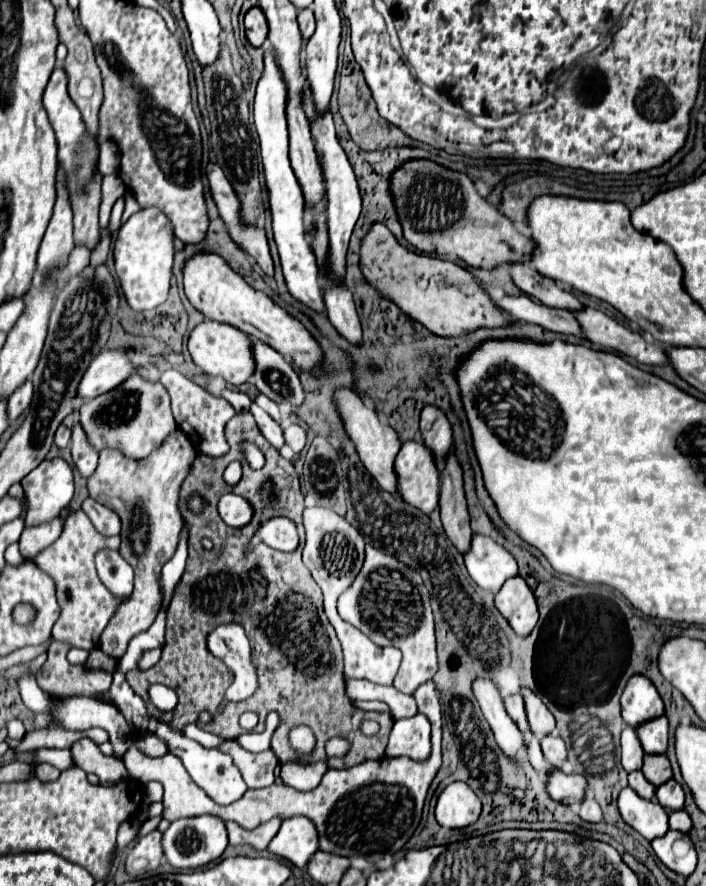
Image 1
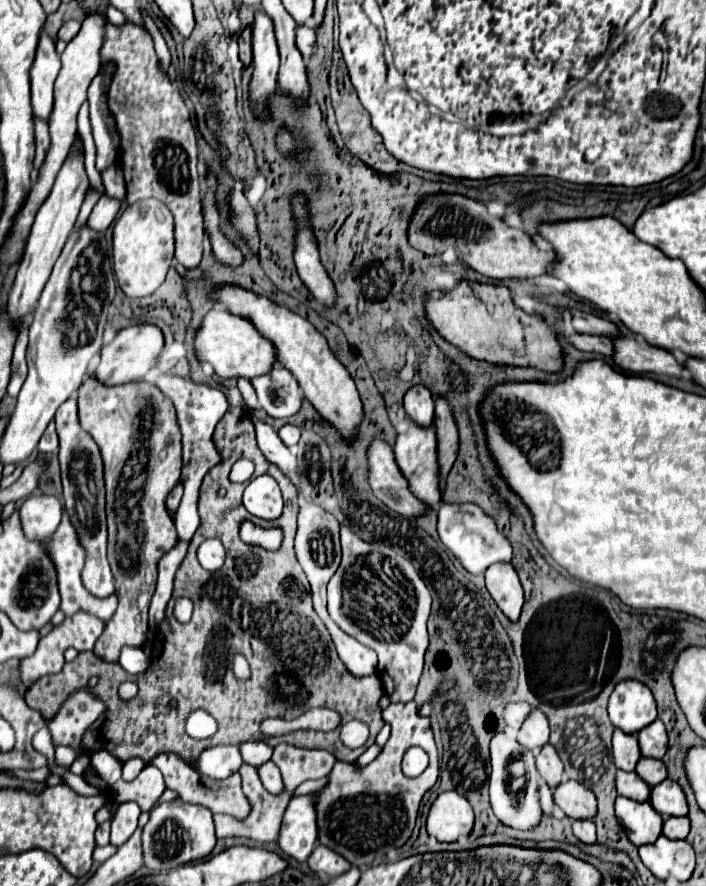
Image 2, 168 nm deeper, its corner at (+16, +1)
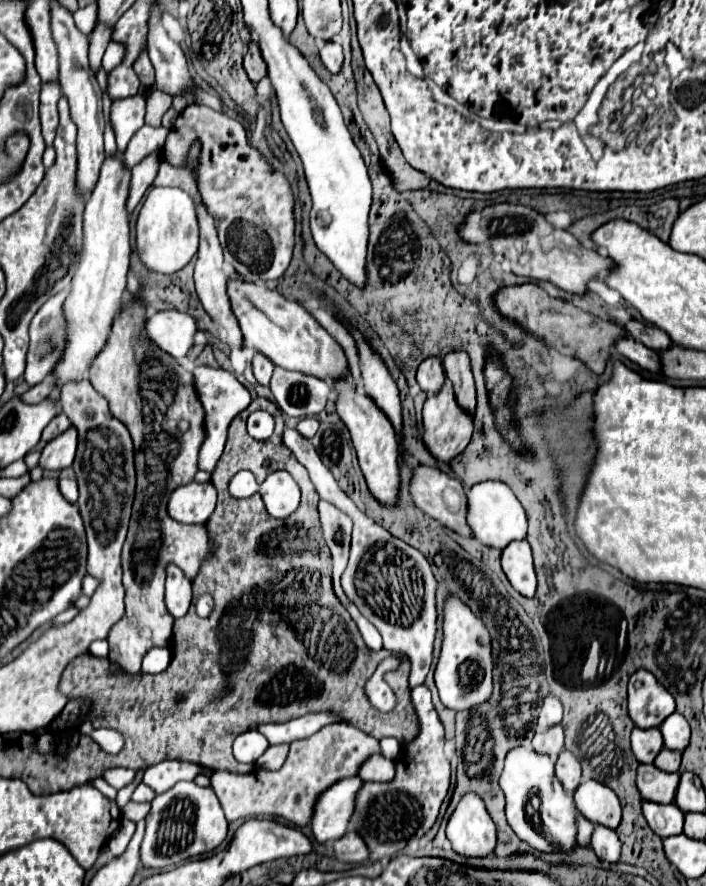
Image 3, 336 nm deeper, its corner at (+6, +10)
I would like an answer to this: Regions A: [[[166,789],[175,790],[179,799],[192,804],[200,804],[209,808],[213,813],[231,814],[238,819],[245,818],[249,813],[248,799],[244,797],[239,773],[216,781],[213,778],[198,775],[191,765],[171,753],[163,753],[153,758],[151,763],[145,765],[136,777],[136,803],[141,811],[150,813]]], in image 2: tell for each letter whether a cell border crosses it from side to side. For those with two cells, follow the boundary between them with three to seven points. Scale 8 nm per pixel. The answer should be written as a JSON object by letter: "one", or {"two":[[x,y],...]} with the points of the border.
{"A":{"two":[[149,764],[154,765],[160,771],[166,788]]}}

